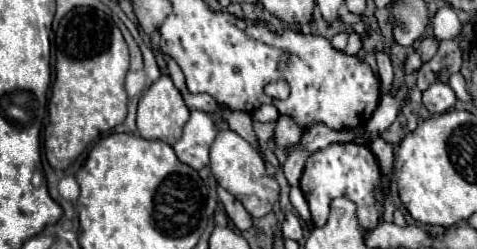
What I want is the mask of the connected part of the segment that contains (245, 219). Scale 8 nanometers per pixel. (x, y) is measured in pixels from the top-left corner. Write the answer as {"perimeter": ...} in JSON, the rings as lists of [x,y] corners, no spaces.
{"perimeter":[[[218,188],[218,198],[220,198],[220,202],[224,204],[224,210],[226,210],[226,214],[230,216],[230,220],[234,222],[234,226],[236,226],[238,230],[248,230],[250,224],[252,224],[252,218],[250,218],[250,214],[244,210],[242,202],[236,200],[236,198],[232,198],[232,194],[228,194],[224,188]]]}

